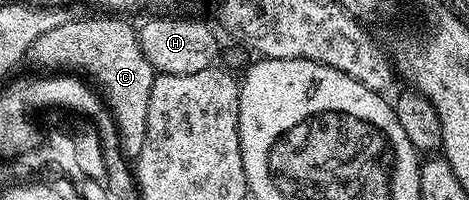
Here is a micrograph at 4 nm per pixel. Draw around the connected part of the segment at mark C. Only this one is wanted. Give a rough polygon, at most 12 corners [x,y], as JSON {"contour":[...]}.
{"contour":[[70,17],[27,58],[88,79],[126,159],[147,136],[155,71],[137,26]]}

